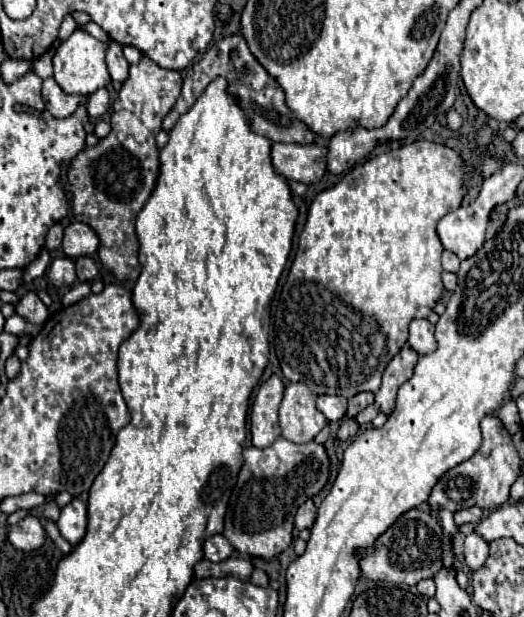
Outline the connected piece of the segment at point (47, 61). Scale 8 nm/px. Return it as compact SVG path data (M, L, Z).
M58 43L54 45L54 49L52 49L50 53L44 53L44 55L40 57L40 59L36 59L33 61L34 71L36 71L36 74L42 79L53 76L52 55L54 55L56 47L58 47Z

